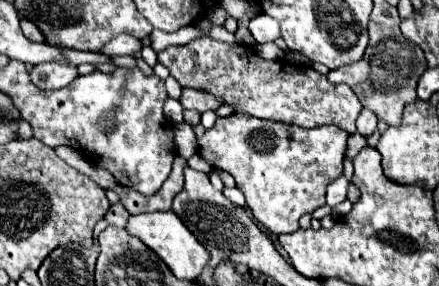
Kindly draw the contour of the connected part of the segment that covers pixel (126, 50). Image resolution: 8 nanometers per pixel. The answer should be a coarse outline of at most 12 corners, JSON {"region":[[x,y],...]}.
{"region":[[120,34],[98,52],[106,56],[134,54],[142,44],[134,36]]}

